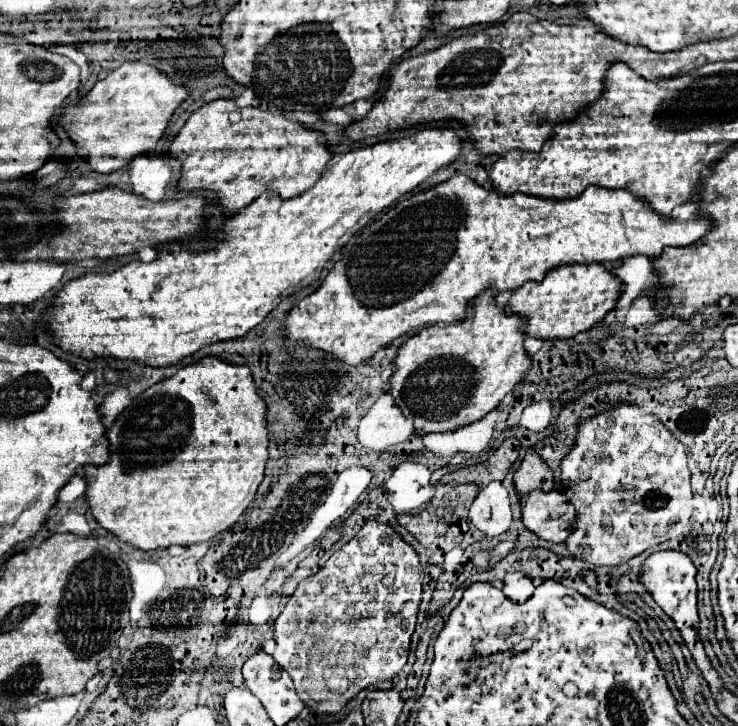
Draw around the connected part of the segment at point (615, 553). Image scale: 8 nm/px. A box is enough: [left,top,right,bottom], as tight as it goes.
[562,405,692,567]

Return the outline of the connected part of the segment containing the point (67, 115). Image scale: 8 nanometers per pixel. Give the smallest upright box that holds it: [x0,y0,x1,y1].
[58,61,188,173]

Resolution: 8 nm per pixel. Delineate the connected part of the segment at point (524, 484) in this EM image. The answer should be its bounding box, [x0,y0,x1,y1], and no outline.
[514,451,554,495]

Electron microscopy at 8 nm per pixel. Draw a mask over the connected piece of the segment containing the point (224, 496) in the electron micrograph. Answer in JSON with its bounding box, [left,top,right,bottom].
[84,357,268,551]

